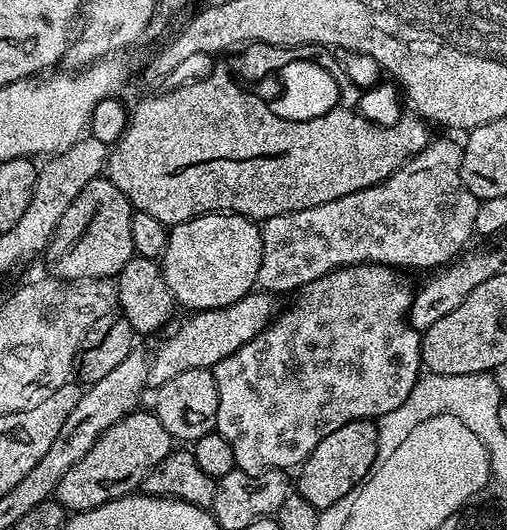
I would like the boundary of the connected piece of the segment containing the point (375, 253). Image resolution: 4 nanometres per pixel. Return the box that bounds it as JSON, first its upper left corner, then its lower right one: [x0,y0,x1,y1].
[257,140,479,295]

